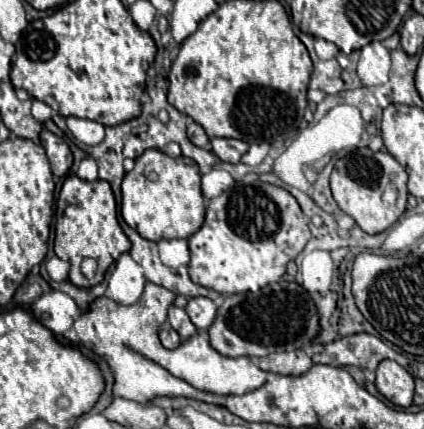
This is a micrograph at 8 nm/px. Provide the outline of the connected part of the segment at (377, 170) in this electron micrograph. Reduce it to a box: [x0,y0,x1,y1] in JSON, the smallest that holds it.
[330,147,406,235]

